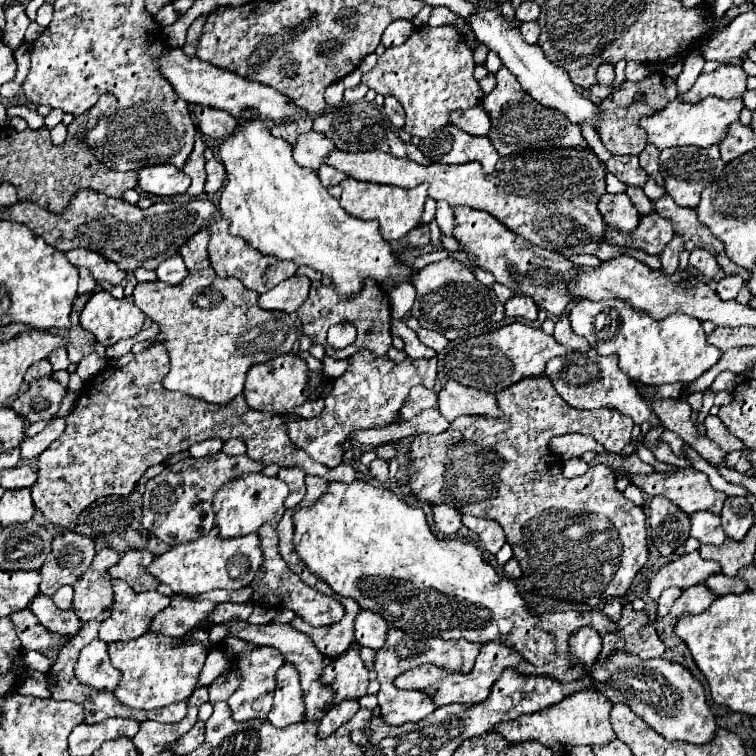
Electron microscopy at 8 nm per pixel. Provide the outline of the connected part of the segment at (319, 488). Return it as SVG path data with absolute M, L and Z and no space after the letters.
M305 475L305 485L307 485L307 495L301 501L301 505L311 507L315 505L315 501L319 501L319 497L323 497L323 493L327 491L327 481L315 475Z

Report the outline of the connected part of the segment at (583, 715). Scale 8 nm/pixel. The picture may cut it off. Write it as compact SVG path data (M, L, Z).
M583 689L543 711L537 711L531 715L519 715L515 721L495 725L493 731L499 733L507 743L539 741L559 753L565 753L567 747L573 747L573 745L597 745L597 743L607 745L615 739L615 731L609 723L611 707L613 703L607 697L603 697L603 693L593 689Z

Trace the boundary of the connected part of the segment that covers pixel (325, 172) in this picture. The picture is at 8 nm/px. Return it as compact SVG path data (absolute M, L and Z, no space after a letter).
M323 165L323 169L317 169L317 175L321 179L321 183L325 187L333 187L333 185L339 185L347 175L345 173L339 173L337 169L329 167L329 165Z

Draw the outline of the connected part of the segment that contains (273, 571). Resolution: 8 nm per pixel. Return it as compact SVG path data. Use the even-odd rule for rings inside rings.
M263 525L259 529L259 537L261 537L261 549L263 549L263 555L265 555L265 561L259 569L257 577L251 587L253 587L253 603L257 605L265 605L269 609L275 609L275 611L281 611L281 609L291 609L295 611L301 619L305 619L309 625L331 625L335 621L339 621L343 617L343 605L337 603L335 599L331 597L325 597L321 593L317 593L315 589L307 587L299 575L291 573L285 565L285 561L281 559L279 555L279 535L277 535L277 525Z

